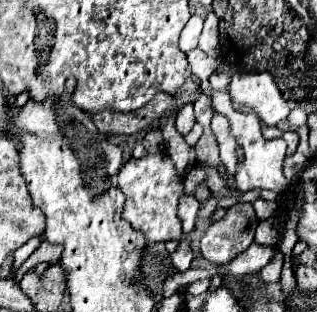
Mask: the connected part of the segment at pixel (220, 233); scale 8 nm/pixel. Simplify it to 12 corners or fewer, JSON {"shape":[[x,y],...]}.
{"shape":[[235,204],[201,238],[213,264],[239,256],[259,220],[251,204]]}

